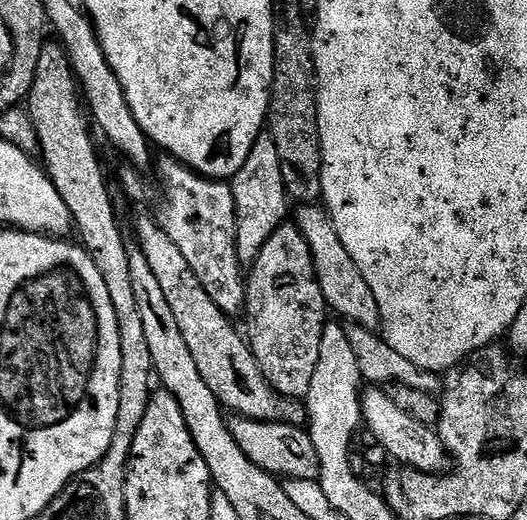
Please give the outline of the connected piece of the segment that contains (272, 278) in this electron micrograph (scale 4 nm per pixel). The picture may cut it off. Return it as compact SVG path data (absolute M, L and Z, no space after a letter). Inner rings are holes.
M292 222L282 223L275 233L271 233L267 245L263 245L259 257L248 268L244 319L243 334L255 361L259 361L259 369L263 369L263 377L267 377L269 384L283 397L304 400L311 389L311 380L315 378L315 368L319 366L319 341L323 341L327 308L323 289L319 289L311 249Z

